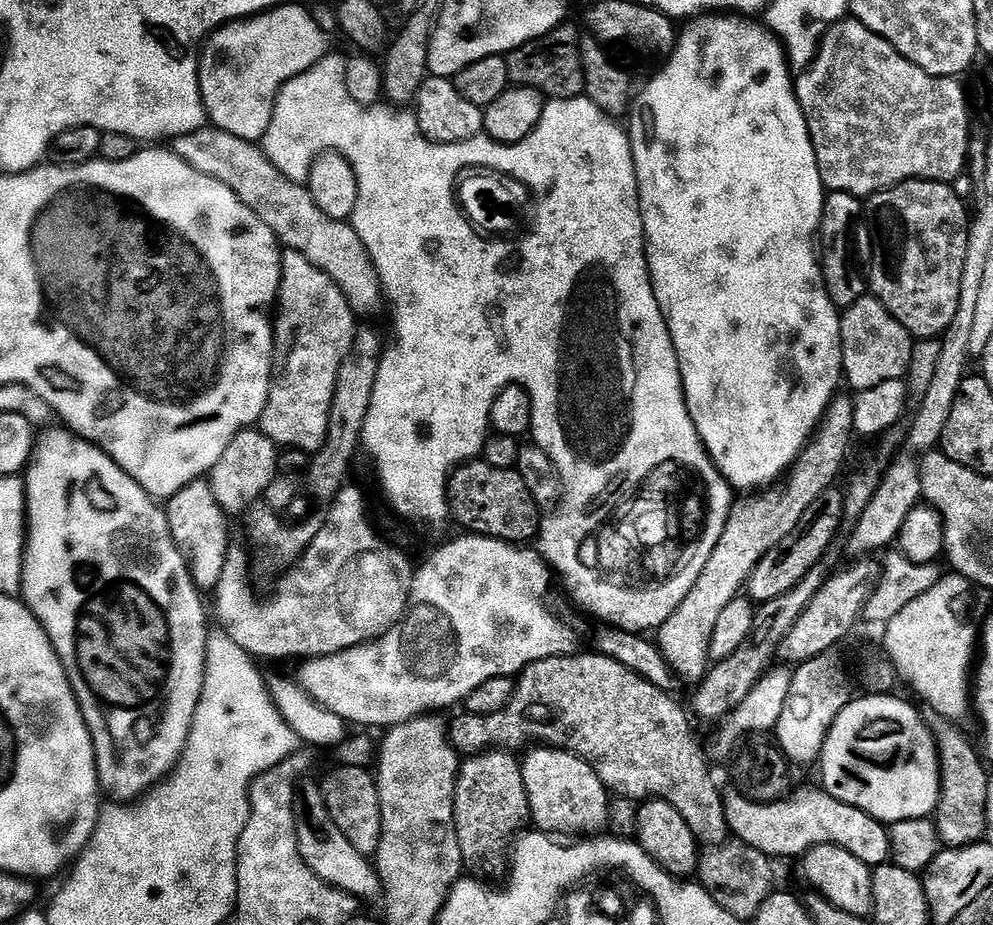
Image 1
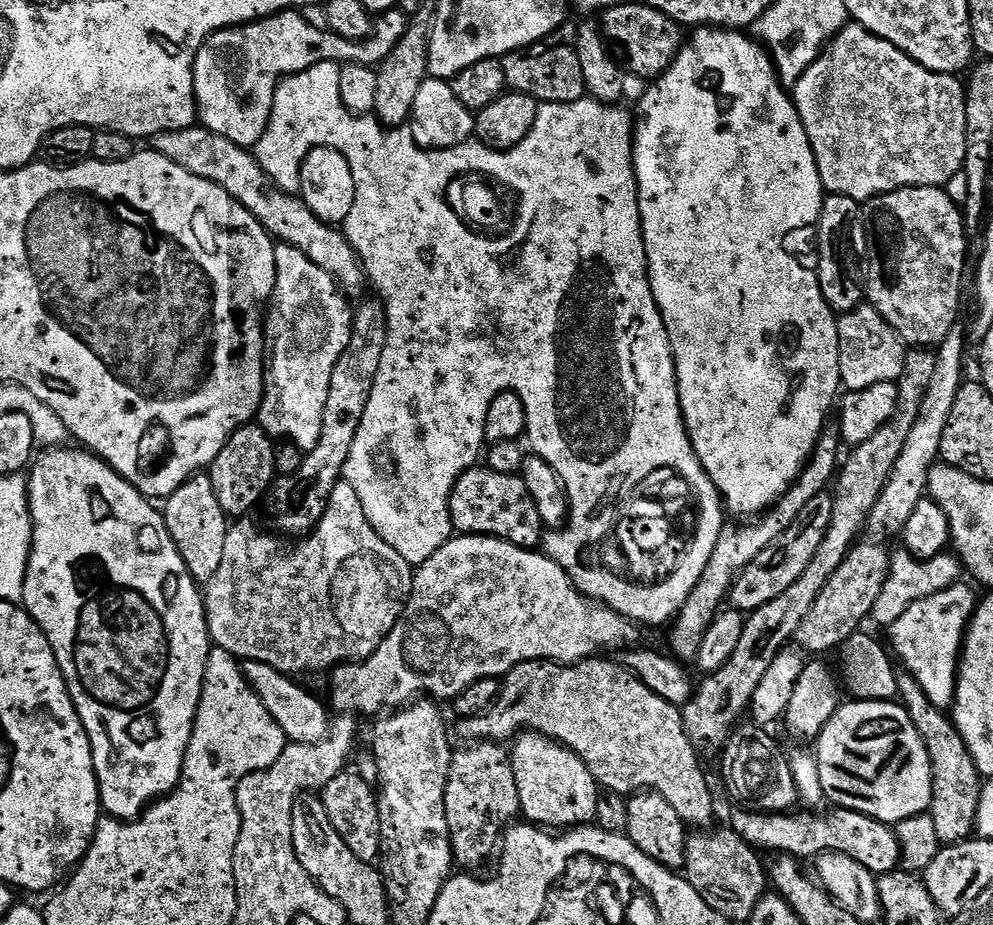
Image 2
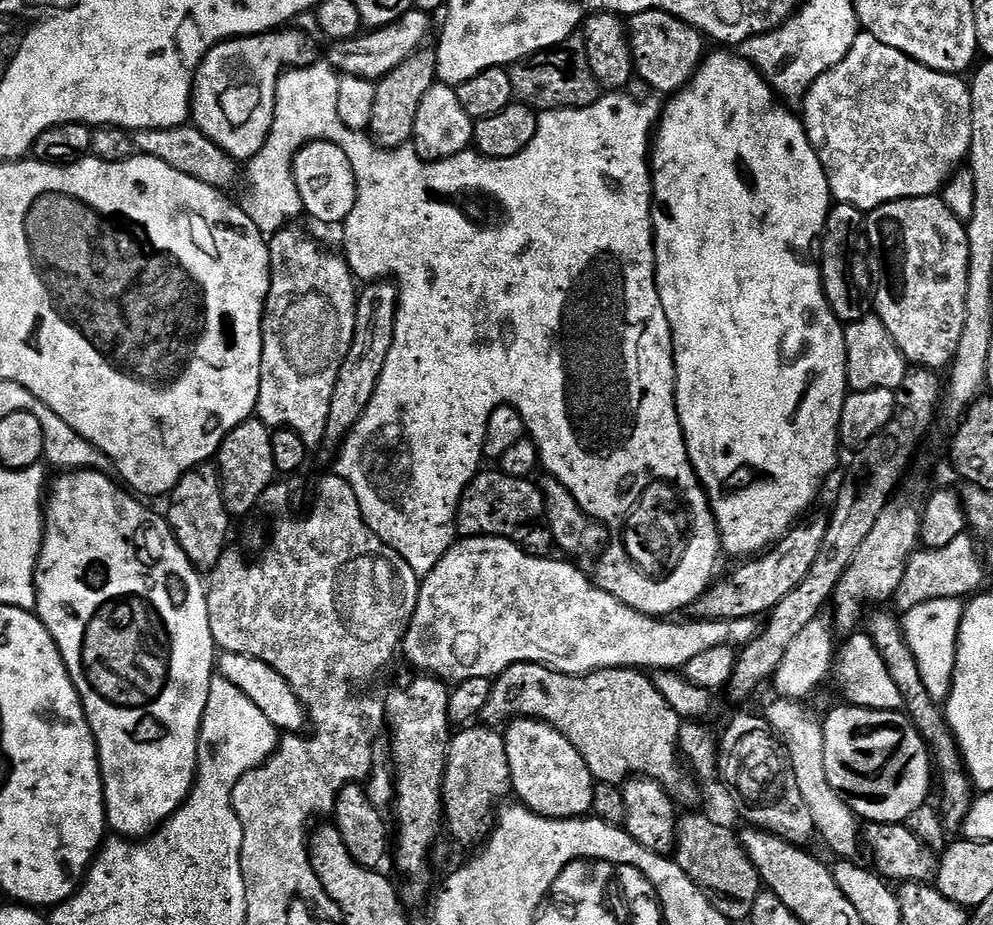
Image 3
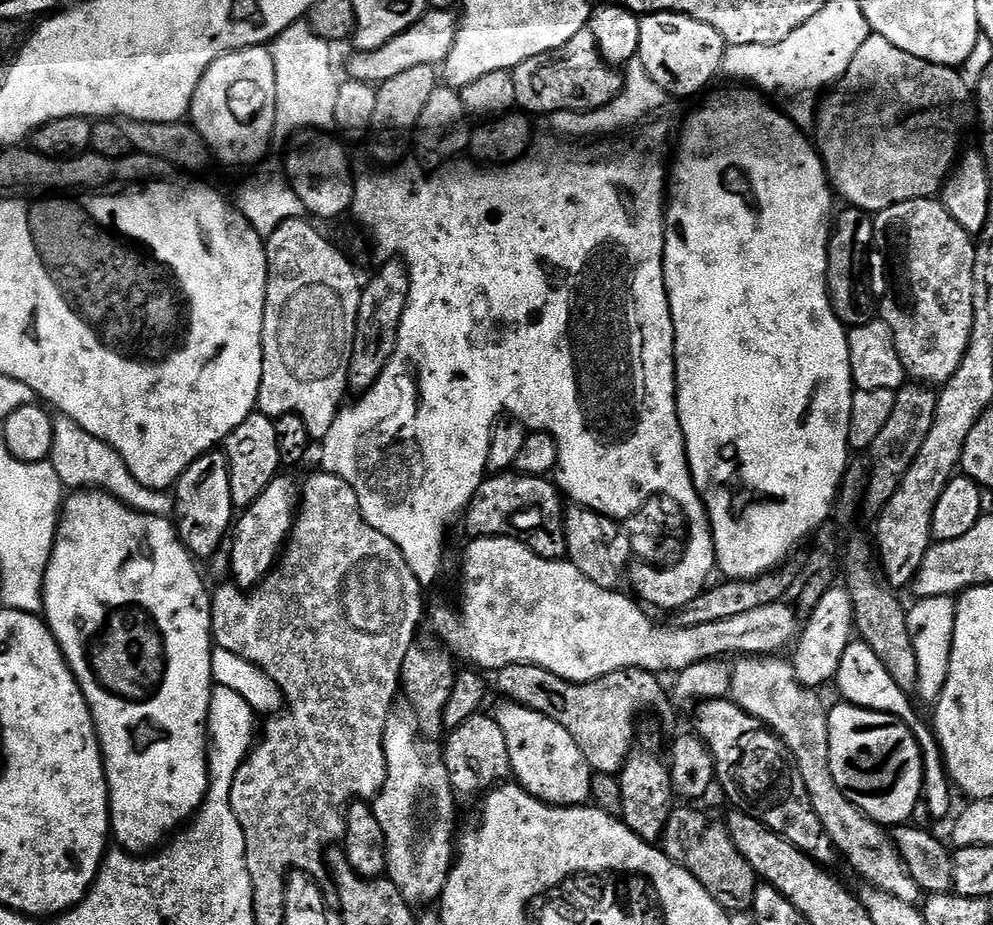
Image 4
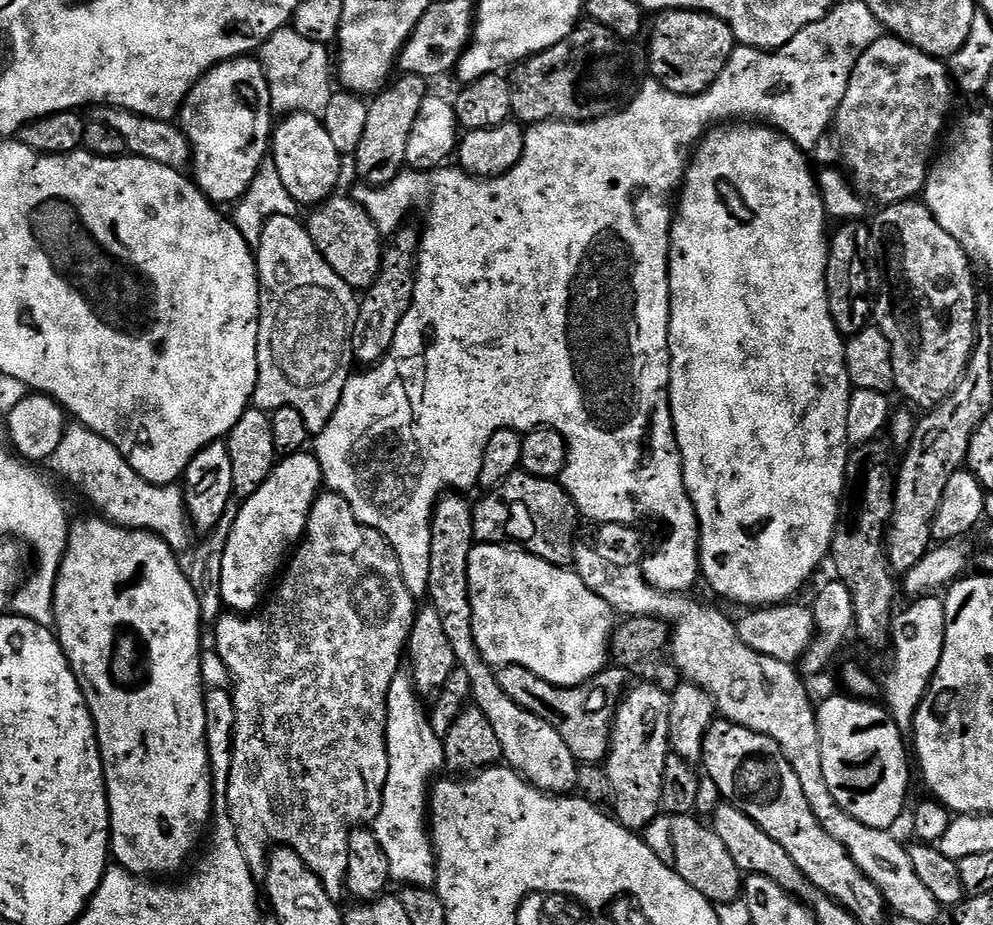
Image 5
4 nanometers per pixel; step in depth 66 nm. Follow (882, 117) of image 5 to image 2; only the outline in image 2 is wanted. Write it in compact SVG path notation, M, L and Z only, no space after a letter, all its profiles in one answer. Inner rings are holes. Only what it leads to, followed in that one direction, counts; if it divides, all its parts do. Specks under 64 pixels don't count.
M855 22L845 24L843 30L832 37L819 59L810 65L806 74L798 80L790 92L792 103L795 104L802 118L806 138L814 150L818 174L825 193L867 202L876 196L893 192L899 188L913 188L914 186L944 188L955 176L957 179L963 173L966 158L966 88L961 81L959 84L956 80L959 79L955 75L947 72L932 72L926 66L914 62L914 58L898 50L898 46L878 38L870 30L863 28L861 24Z

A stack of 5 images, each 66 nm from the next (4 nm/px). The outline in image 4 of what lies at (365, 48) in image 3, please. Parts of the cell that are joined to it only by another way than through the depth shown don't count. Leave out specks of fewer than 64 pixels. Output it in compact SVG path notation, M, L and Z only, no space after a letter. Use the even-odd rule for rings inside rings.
M432 8L402 34L390 38L390 42L386 42L386 46L369 52L357 51L356 57L352 60L351 79L379 86L390 78L395 78L397 74L410 70L413 66L443 65L454 46L457 23L458 16L455 11L446 8Z

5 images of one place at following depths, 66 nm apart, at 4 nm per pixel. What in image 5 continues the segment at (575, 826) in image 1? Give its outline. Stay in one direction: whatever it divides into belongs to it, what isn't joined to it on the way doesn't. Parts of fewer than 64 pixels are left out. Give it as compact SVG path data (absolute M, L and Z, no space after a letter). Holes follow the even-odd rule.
M445 494L436 502L432 512L430 530L430 582L427 599L434 610L438 610L438 618L442 618L442 626L446 629L446 638L450 638L450 646L456 655L457 665L466 670L472 686L472 700L475 707L486 714L490 726L494 726L494 734L498 734L498 746L502 746L502 760L507 767L519 772L529 784L551 792L554 796L563 796L577 791L581 765L576 756L566 746L566 738L550 726L538 714L530 714L502 686L498 686L497 669L482 658L482 650L478 650L478 642L474 638L474 614L470 598L470 550L476 543L474 538L473 505L468 504L469 497L464 494Z

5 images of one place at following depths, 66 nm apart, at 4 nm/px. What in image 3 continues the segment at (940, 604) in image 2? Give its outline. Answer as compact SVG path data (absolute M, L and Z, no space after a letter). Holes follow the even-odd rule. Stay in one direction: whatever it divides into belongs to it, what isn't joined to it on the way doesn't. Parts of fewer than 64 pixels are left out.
M934 598L934 602L922 602L922 606L914 606L914 610L903 613L902 616L904 636L918 662L922 682L926 682L926 690L930 694L930 698L934 698L937 702L947 701L948 691L952 689L956 639L960 636L964 605L963 599Z

